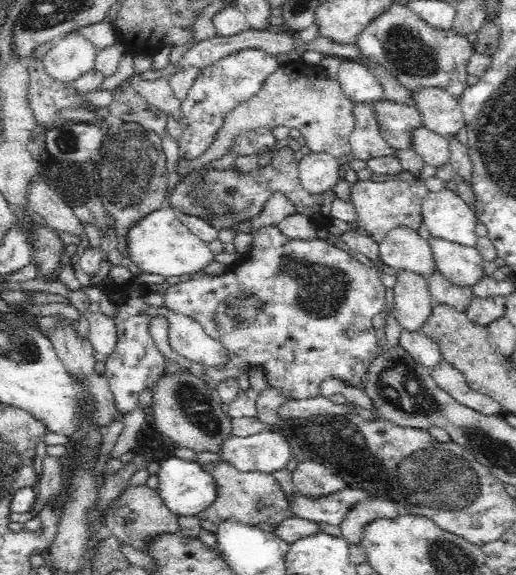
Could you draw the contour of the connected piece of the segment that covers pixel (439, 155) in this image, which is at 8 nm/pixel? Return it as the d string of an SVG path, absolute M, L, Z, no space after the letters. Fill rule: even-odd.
M423 125L413 129L412 148L432 167L439 168L451 160L448 140Z

